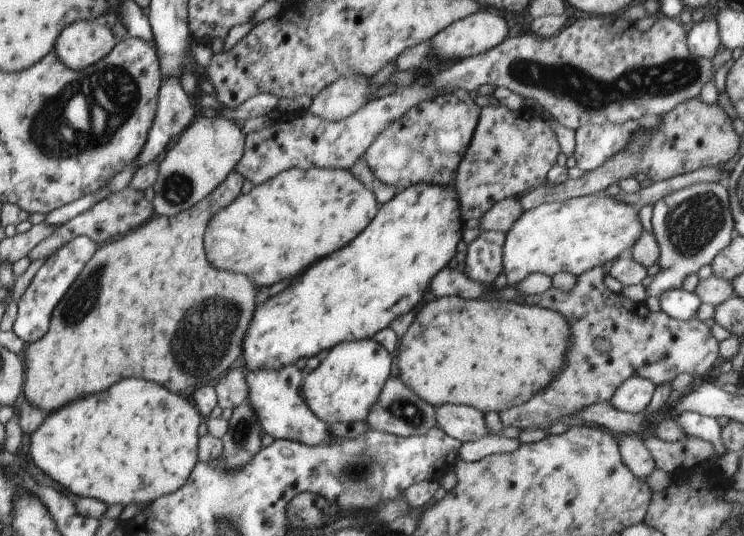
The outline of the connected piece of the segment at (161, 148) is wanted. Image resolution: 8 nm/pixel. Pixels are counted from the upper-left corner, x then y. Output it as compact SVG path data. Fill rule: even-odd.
M171 76L161 77L156 116L148 131L146 142L137 156L137 168L161 158L177 136L194 120L195 106L193 98L182 89L178 79L171 79Z

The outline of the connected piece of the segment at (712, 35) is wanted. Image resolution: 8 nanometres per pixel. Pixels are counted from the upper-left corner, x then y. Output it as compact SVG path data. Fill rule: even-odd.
M702 19L700 22L688 26L687 45L694 56L712 60L718 53L720 43L721 38L716 19Z

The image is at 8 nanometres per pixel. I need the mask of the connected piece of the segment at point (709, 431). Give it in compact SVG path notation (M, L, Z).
M688 411L682 412L678 416L676 423L684 434L697 436L711 442L715 448L715 458L719 458L728 452L721 438L722 426L714 417Z

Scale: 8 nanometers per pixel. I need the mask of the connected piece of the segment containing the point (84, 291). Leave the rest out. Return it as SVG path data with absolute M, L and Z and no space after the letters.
M234 170L205 199L197 202L189 209L169 217L154 214L144 224L127 232L124 236L99 245L96 252L79 272L79 275L73 280L72 286L64 293L56 308L53 308L46 336L39 341L30 343L22 352L25 356L26 368L28 369L25 391L23 392L24 400L30 401L34 406L40 407L40 410L43 410L45 414L48 414L54 408L60 408L62 404L68 404L74 398L102 392L102 390L110 388L120 378L134 376L134 378L154 380L154 382L170 388L170 392L184 392L186 390L184 392L186 395L192 392L198 385L214 384L222 378L230 370L229 368L232 368L232 364L243 354L243 340L253 319L256 304L258 303L256 299L258 289L250 281L250 278L242 273L222 269L216 270L216 267L212 268L210 266L204 246L205 232L213 216L218 211L225 209L235 198L241 195L240 190L242 184L244 184L244 180L245 178L238 171Z

